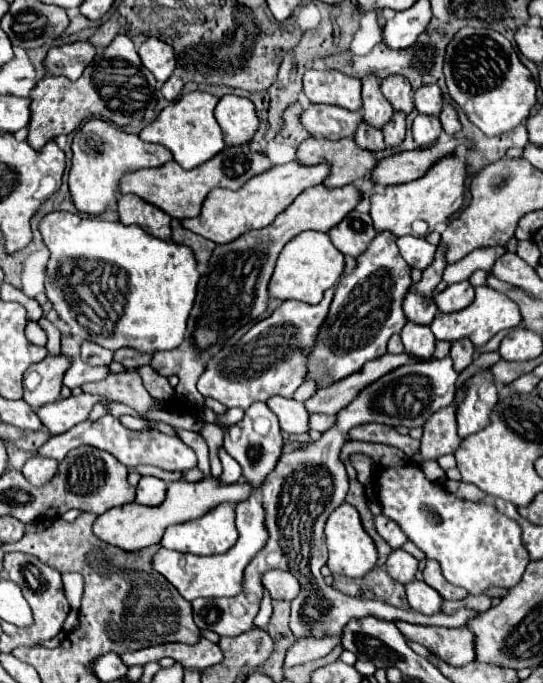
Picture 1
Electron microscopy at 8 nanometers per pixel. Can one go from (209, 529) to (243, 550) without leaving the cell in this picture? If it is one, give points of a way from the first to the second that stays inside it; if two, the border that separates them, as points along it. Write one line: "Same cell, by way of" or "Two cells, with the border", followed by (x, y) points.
Two cells, with the border (161, 546), (172, 551), (199, 556), (228, 552), (228, 549), (231, 549), (236, 544), (239, 537), (235, 524), (234, 504)

